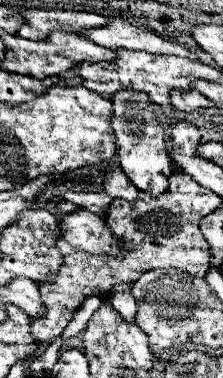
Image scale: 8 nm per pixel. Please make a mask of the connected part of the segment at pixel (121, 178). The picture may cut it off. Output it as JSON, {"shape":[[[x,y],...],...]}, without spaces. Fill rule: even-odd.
{"shape":[[[113,166],[107,172],[103,188],[111,198],[123,198],[127,202],[135,202],[139,194],[139,190],[131,184],[131,180],[123,174],[123,170],[119,170],[119,166]]]}

